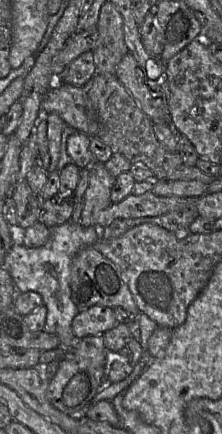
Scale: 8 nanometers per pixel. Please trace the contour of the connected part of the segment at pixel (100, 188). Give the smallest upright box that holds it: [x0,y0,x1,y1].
[79,161,116,227]

